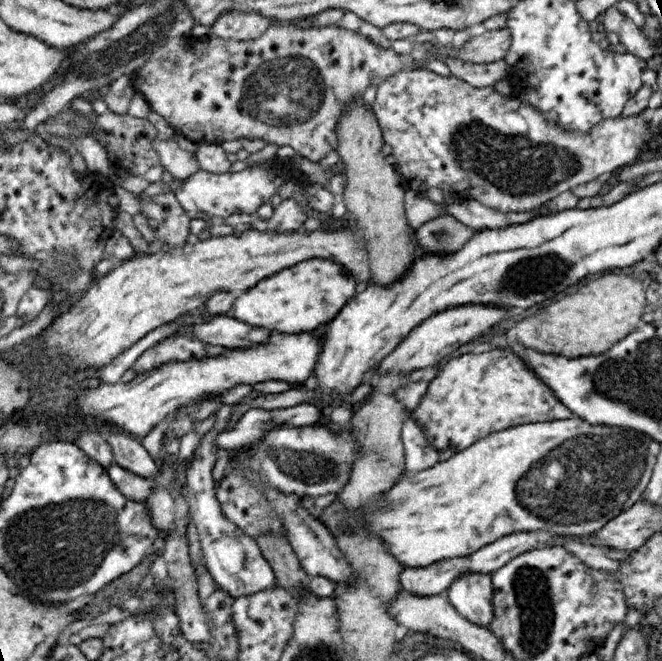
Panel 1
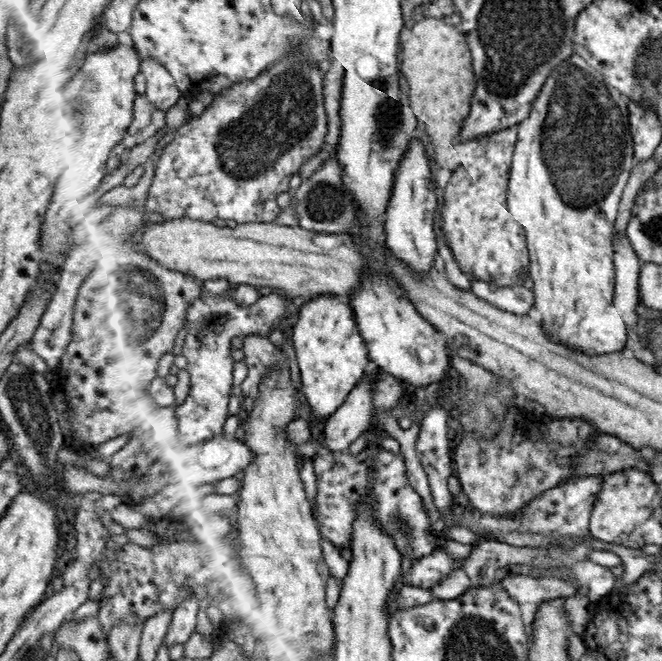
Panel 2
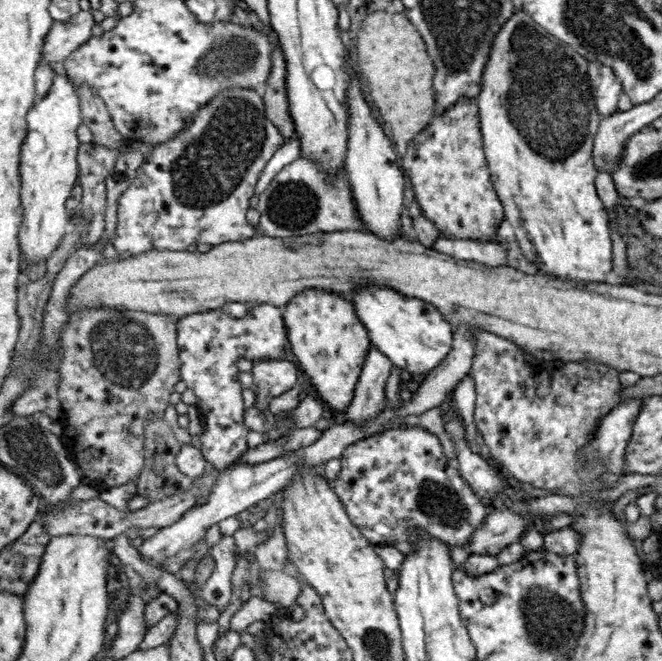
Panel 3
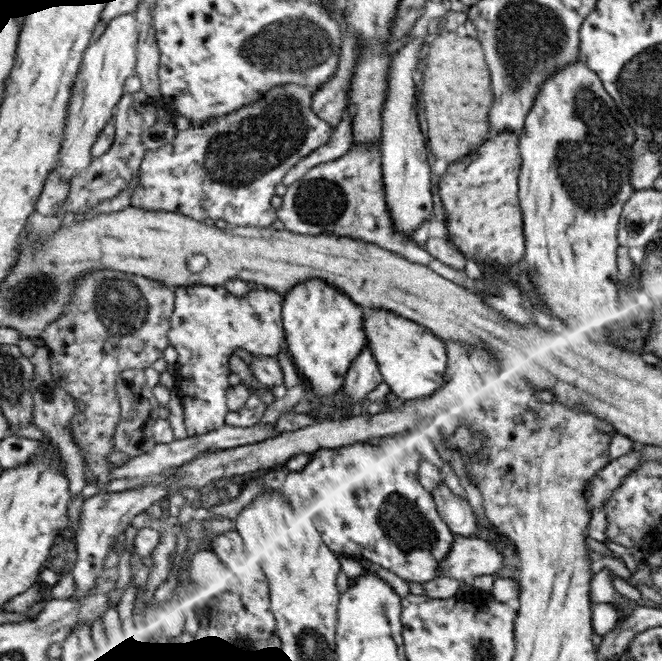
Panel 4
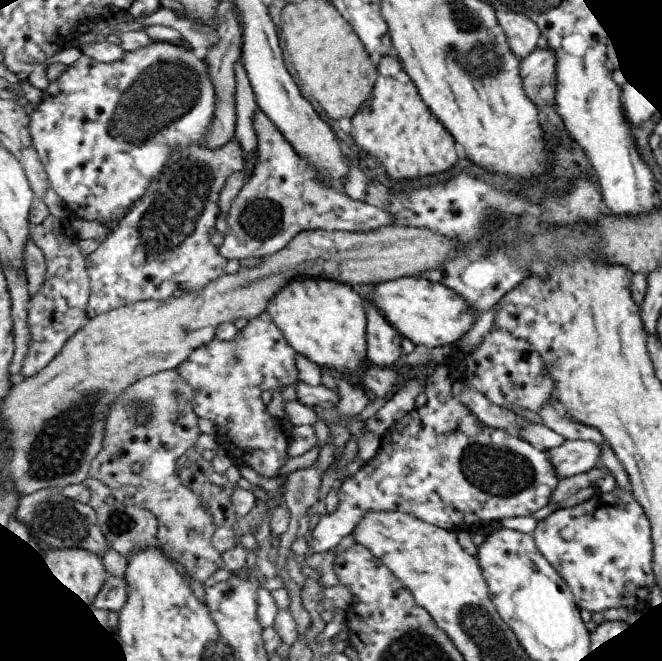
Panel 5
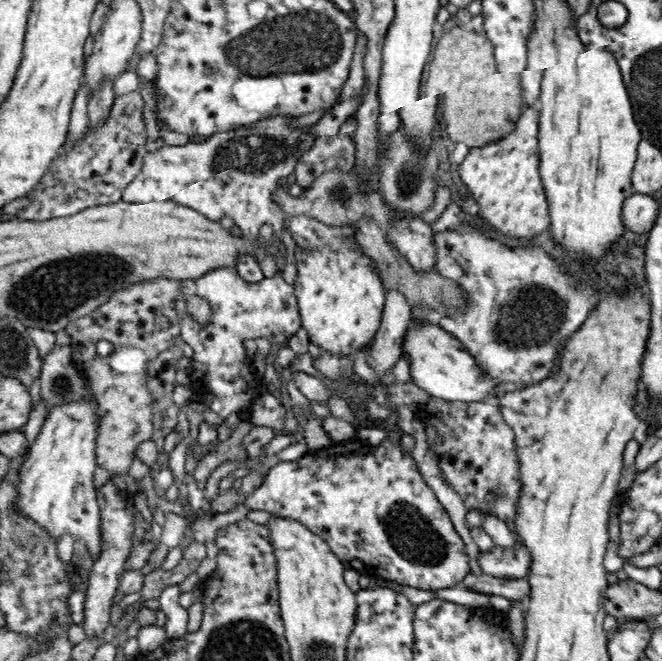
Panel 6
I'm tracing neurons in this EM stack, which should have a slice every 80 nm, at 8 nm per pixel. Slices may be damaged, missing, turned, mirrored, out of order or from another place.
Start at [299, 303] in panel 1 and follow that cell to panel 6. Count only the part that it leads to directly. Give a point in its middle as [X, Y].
[342, 299]

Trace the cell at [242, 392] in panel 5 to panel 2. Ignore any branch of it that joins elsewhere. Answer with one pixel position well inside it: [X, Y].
[213, 320]

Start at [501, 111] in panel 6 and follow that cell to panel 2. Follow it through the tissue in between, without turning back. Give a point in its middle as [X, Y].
[437, 62]

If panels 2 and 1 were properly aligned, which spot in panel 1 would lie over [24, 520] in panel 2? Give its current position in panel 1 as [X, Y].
[53, 60]

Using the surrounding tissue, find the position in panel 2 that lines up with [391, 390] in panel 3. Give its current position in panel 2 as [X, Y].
[381, 404]

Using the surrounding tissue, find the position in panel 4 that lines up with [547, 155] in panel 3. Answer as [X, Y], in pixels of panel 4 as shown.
[577, 212]

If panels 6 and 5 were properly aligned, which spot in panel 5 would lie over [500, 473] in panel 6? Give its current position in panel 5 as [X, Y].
[543, 375]

